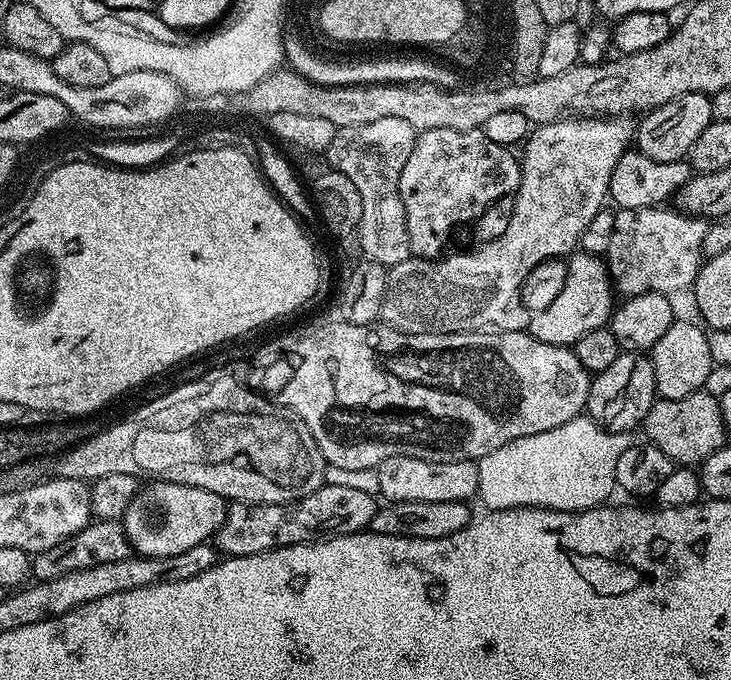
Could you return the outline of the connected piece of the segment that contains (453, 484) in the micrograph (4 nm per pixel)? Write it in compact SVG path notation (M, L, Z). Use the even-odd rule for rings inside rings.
M395 456L386 458L378 467L380 496L388 502L456 502L471 501L479 493L479 463L475 460L430 462L426 458Z

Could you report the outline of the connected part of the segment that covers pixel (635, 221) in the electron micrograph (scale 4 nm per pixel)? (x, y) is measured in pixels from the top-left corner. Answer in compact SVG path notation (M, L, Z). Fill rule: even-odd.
M672 206L654 208L619 209L612 220L612 233L608 236L608 274L612 287L627 298L651 292L685 292L696 283L696 275L704 251L702 238L706 238L707 219L689 216Z

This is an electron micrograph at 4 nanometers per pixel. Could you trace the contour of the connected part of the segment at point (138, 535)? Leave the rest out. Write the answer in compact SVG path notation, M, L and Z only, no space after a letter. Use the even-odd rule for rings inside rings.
M169 480L145 483L122 517L131 551L142 556L169 556L211 541L228 513L224 497L210 490Z

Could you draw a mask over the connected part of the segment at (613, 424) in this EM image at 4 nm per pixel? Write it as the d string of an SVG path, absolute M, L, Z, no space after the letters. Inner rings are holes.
M621 351L611 366L592 376L586 412L595 424L610 432L632 432L635 424L636 427L643 425L650 406L657 398L651 359L643 352Z

